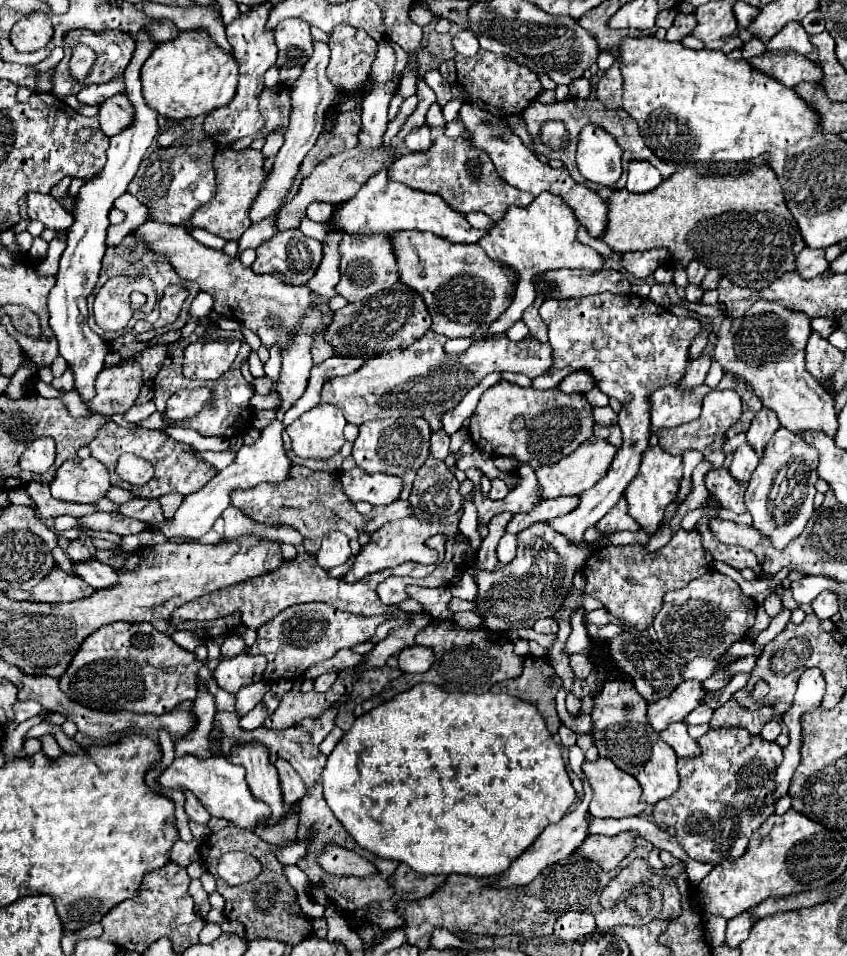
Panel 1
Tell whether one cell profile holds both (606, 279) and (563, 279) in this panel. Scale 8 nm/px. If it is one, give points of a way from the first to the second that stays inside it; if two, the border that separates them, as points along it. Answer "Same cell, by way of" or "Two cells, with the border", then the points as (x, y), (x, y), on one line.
Same cell, by way of (584, 281)

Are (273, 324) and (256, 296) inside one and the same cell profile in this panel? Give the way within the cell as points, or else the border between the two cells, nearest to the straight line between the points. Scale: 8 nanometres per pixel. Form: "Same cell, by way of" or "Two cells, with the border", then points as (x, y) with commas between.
Same cell, by way of (271, 304)

